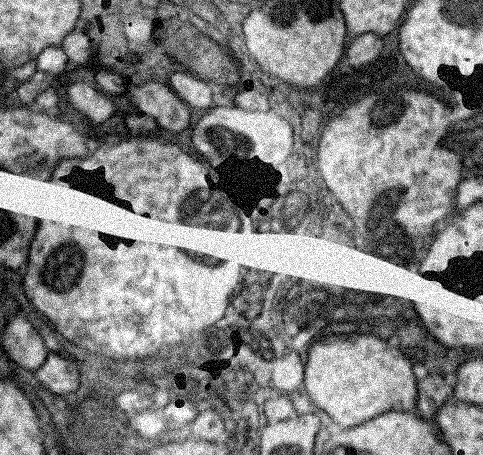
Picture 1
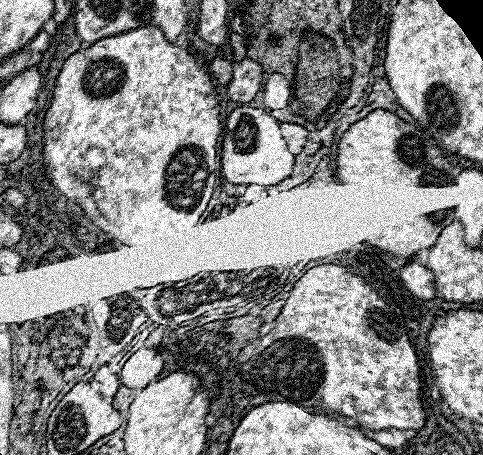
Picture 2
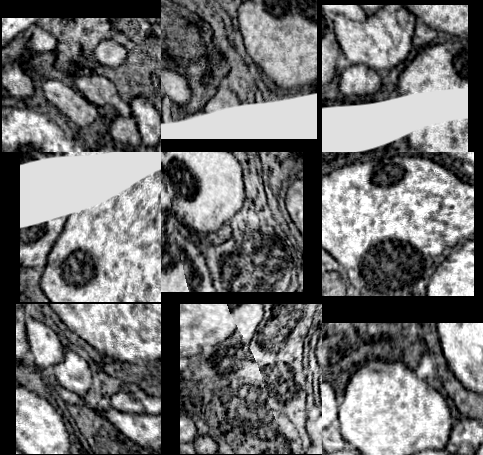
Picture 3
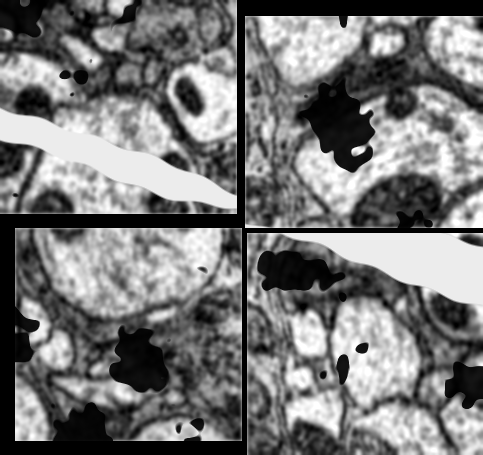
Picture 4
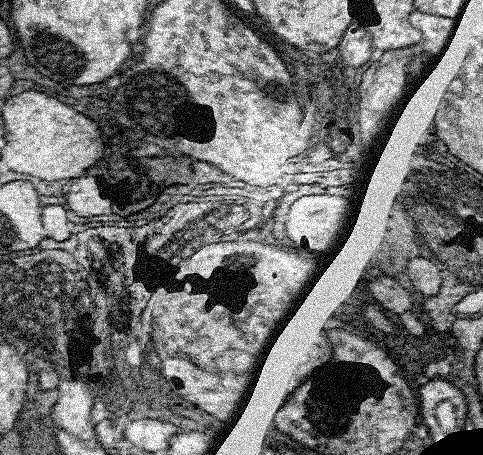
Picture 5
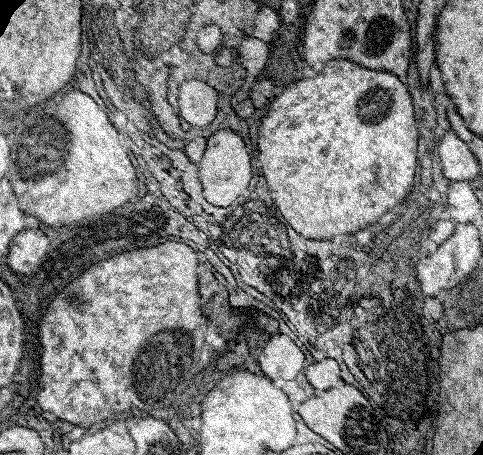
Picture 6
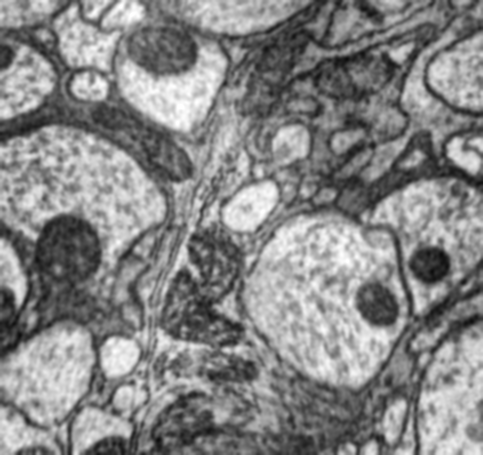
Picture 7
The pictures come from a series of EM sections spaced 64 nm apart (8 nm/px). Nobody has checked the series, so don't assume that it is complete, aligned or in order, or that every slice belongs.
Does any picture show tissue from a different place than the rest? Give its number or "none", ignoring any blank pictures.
none

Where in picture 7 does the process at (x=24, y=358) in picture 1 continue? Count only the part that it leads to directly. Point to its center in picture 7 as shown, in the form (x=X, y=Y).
(x=394, y=419)

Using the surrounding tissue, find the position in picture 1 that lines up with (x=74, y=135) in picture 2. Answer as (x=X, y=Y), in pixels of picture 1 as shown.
(x=95, y=316)

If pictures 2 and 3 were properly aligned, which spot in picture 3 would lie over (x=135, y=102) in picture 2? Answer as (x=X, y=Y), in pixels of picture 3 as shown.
(x=114, y=258)

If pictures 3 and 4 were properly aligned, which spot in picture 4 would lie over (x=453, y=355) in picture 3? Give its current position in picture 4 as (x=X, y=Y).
(x=429, y=298)

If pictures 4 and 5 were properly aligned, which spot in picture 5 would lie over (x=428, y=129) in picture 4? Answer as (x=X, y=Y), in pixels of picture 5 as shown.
(x=231, y=70)

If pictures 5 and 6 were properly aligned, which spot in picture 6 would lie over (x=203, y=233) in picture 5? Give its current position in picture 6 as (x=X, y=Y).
(x=250, y=242)

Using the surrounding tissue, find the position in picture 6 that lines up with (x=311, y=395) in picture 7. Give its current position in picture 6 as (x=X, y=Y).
(x=380, y=231)

